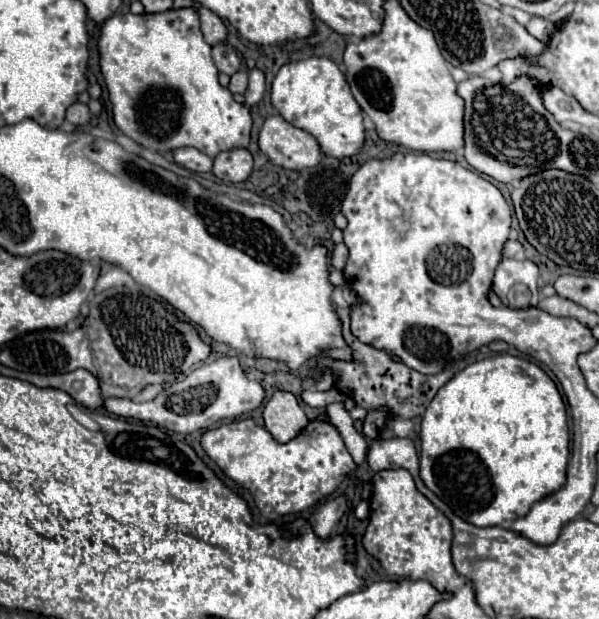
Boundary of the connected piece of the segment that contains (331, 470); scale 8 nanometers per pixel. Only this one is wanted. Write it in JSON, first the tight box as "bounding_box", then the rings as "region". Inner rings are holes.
{"bounding_box":[200,418,356,520],"region":[[[242,418],[206,430],[200,444],[226,476],[252,492],[254,502],[266,520],[278,520],[312,508],[312,504],[318,504],[324,496],[332,494],[348,472],[354,472],[356,468],[342,436],[324,420],[308,422],[296,438],[282,444],[252,418]]]}

